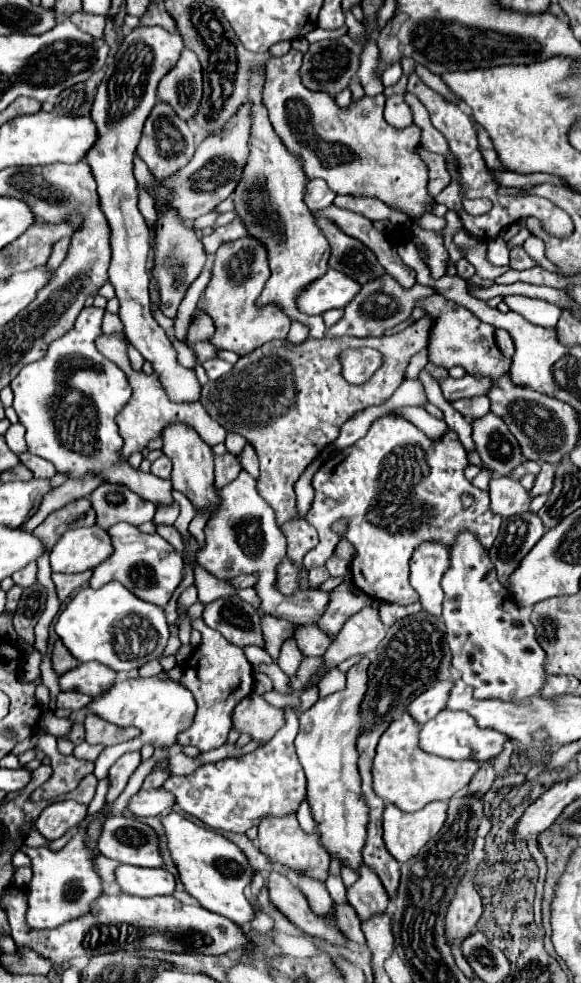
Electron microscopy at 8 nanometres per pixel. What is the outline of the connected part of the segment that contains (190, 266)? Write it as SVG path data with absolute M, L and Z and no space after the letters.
M173 213L159 215L155 239L153 239L153 253L157 253L157 269L153 269L153 273L157 273L157 281L161 281L161 311L173 319L177 315L177 307L181 299L185 297L187 287L201 273L207 255L195 231L191 227L185 227L181 221L177 221Z

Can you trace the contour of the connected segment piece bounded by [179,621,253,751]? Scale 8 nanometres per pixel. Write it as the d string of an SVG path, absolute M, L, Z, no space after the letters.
M193 621L193 629L201 631L203 639L201 645L193 651L191 659L185 663L181 685L185 685L193 693L197 701L197 715L193 725L185 733L181 733L179 741L195 745L199 751L211 751L225 743L227 733L231 729L233 707L251 693L253 669L251 663L245 659L241 647L231 645L225 637L221 637L221 633L209 629L203 621Z

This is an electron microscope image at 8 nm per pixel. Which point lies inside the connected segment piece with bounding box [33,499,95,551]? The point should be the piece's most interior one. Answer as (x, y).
(79, 513)

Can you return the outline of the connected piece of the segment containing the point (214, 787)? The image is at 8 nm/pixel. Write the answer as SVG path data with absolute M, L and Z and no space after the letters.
M283 707L283 715L287 723L265 747L241 757L201 765L189 775L171 775L163 787L177 797L181 811L201 819L211 829L233 833L245 833L247 829L257 827L267 815L285 815L297 811L301 799L305 797L307 785L293 747L293 739L299 731L299 719L291 707Z

